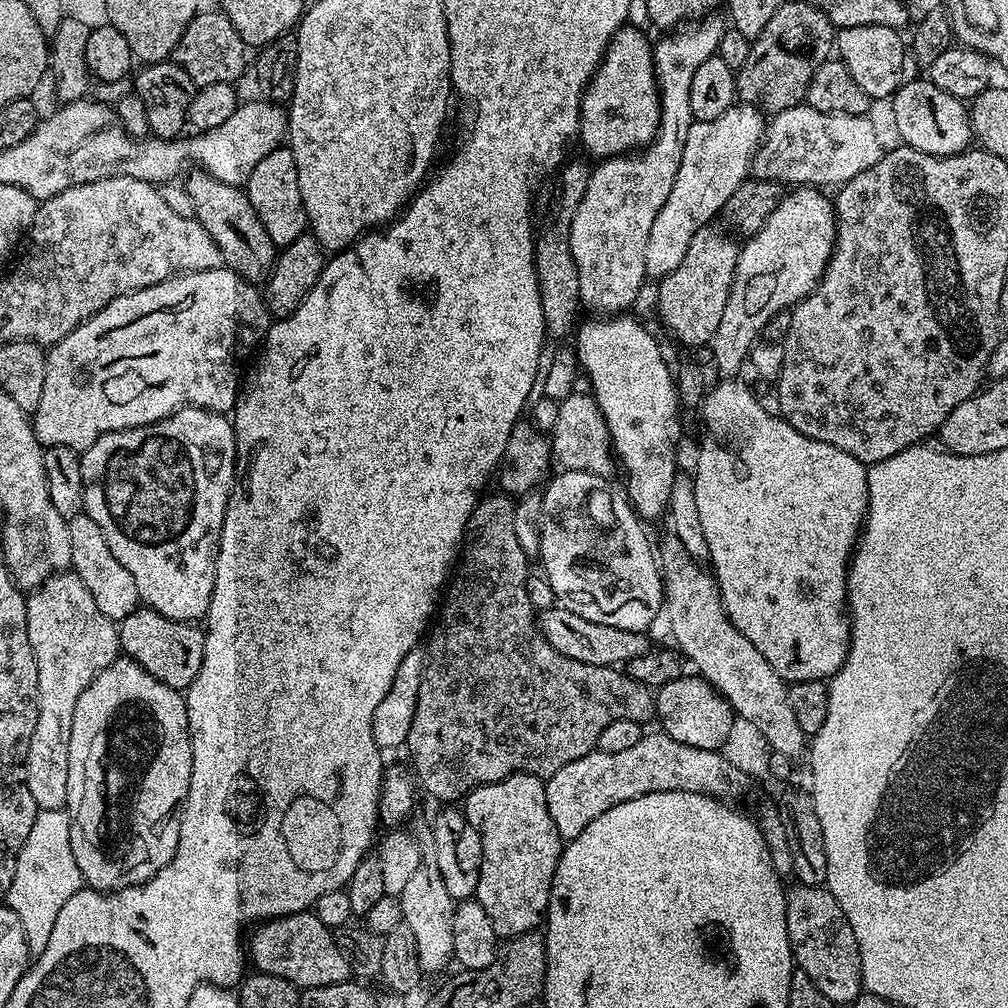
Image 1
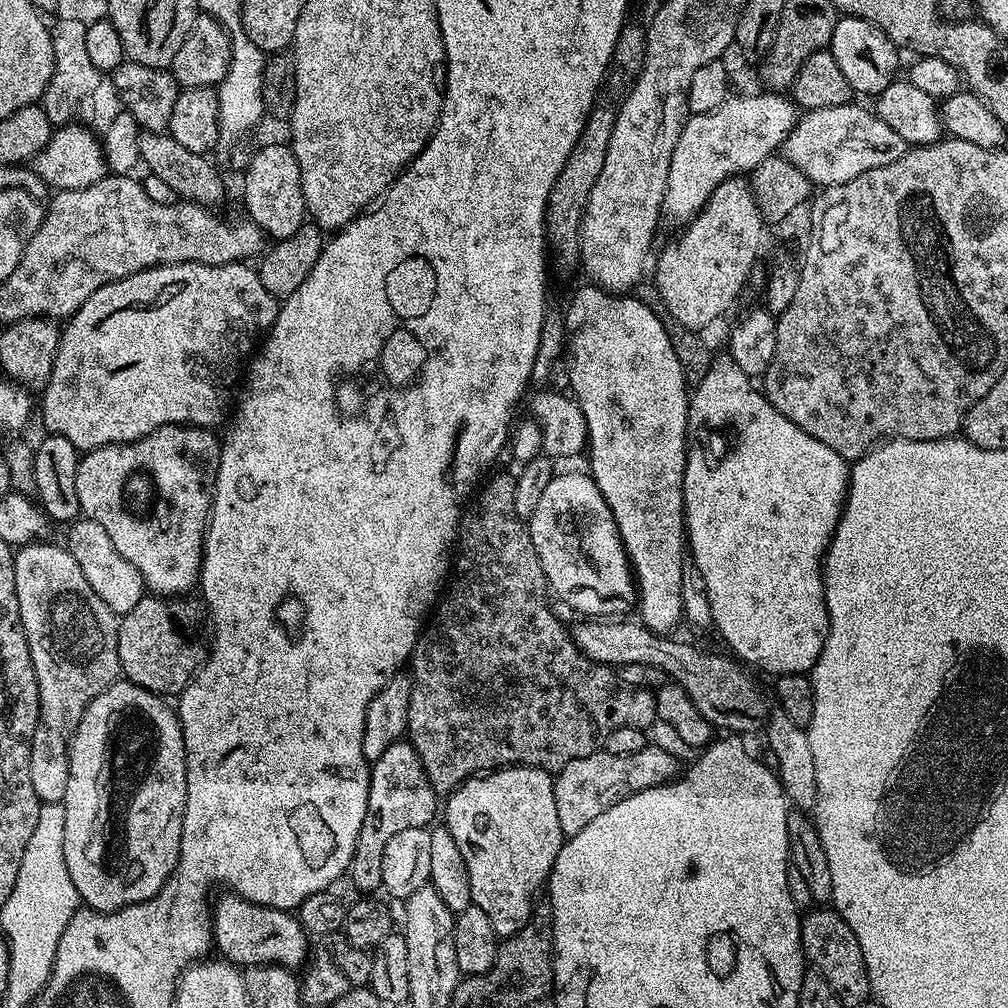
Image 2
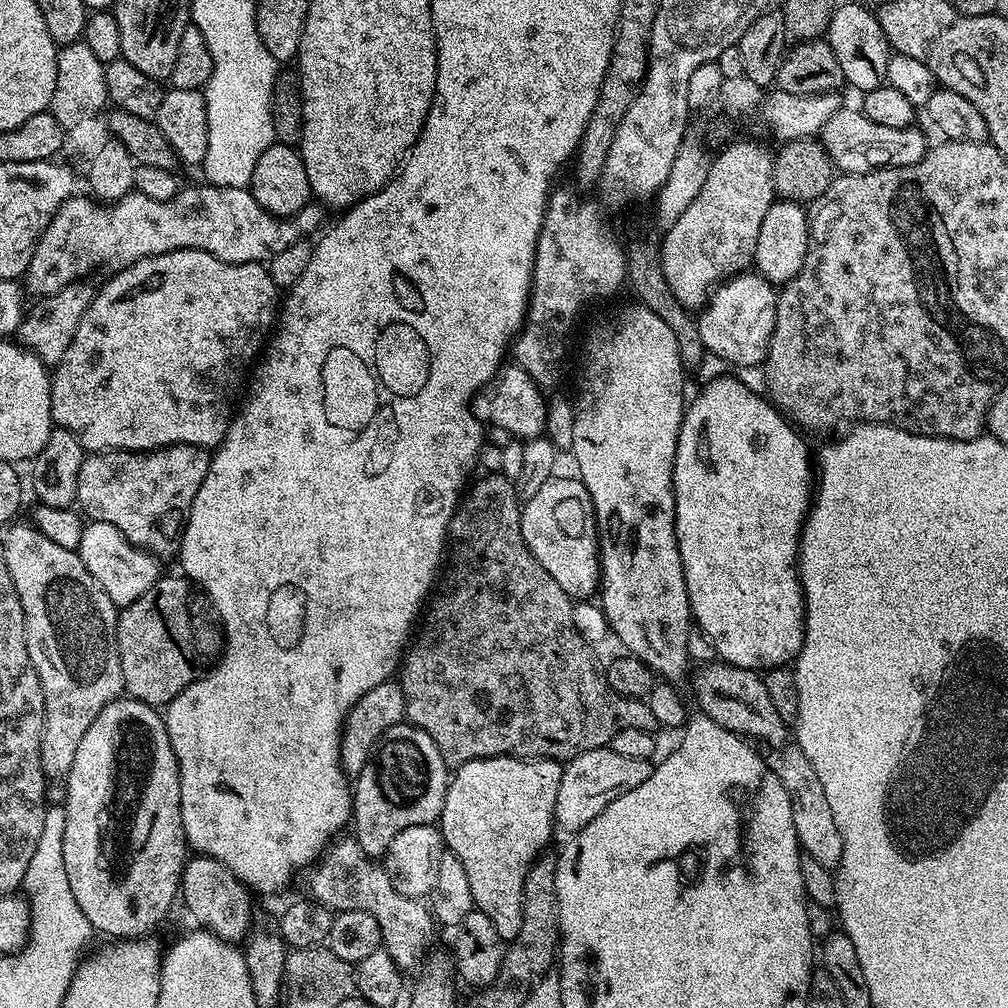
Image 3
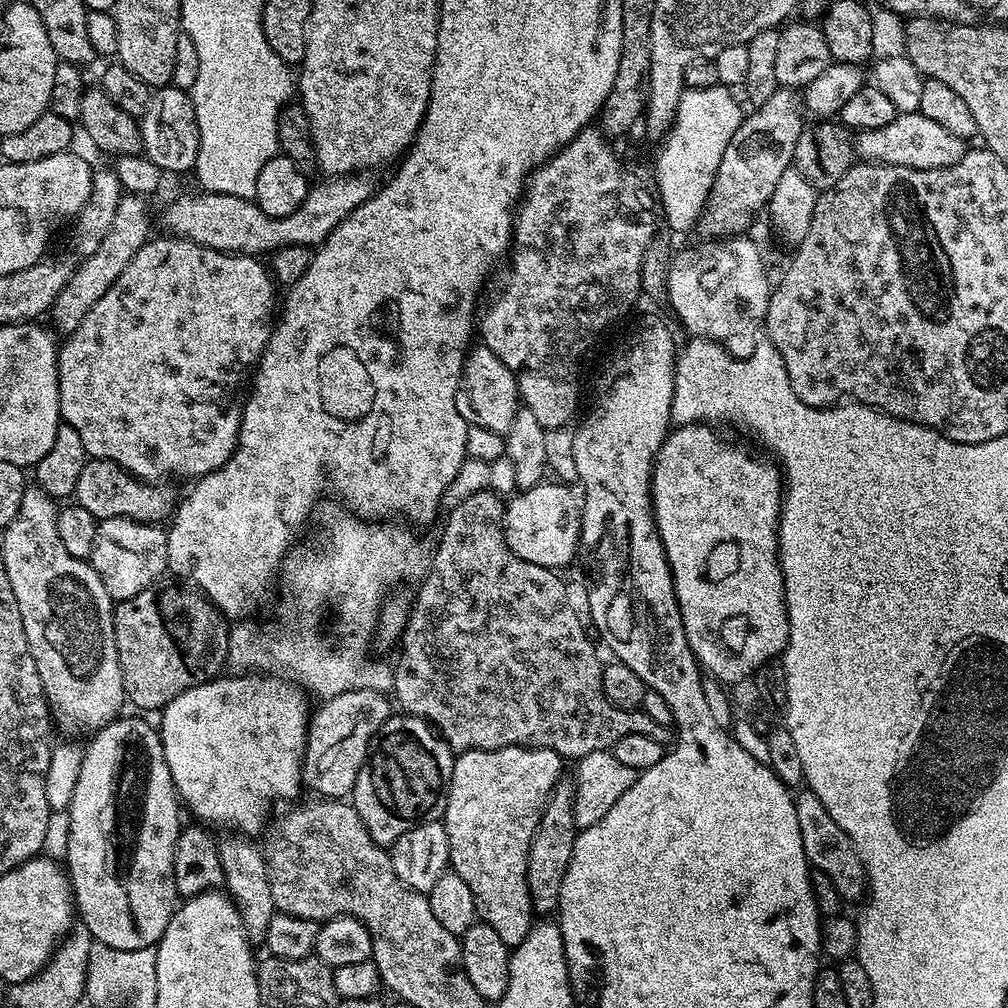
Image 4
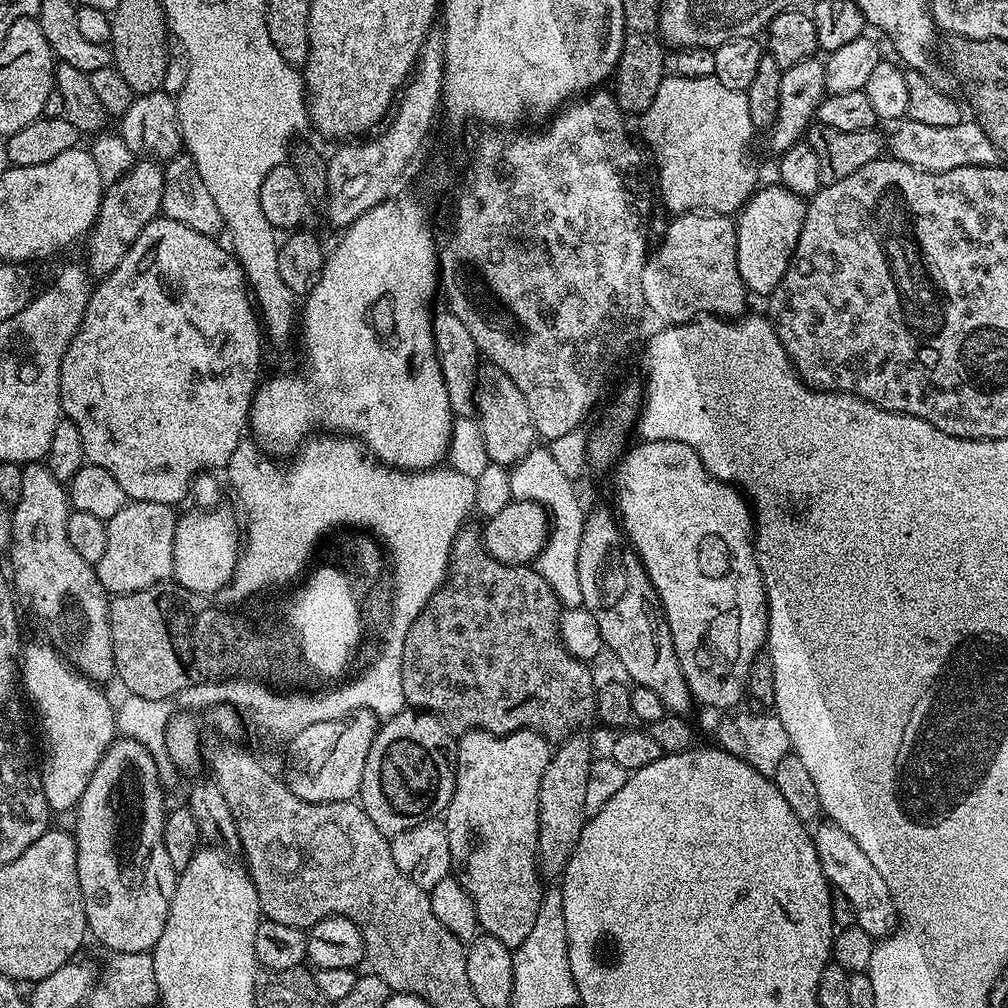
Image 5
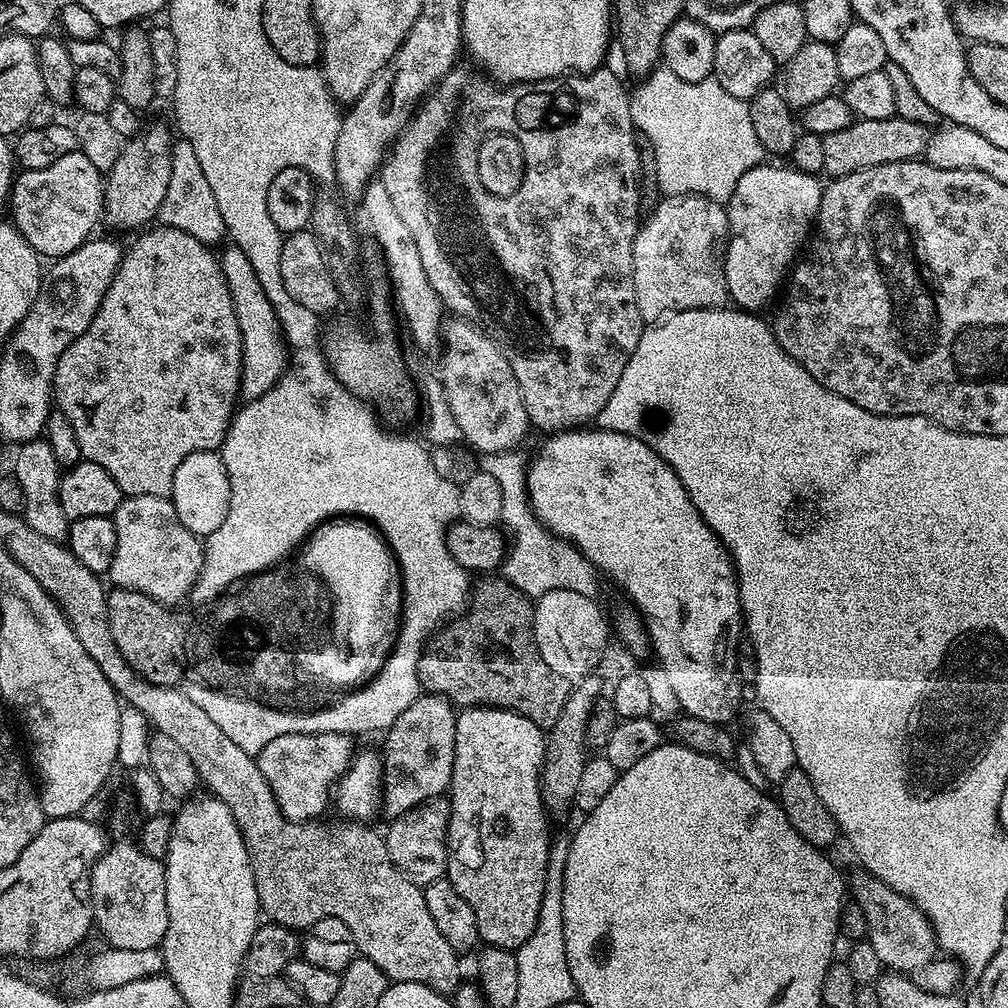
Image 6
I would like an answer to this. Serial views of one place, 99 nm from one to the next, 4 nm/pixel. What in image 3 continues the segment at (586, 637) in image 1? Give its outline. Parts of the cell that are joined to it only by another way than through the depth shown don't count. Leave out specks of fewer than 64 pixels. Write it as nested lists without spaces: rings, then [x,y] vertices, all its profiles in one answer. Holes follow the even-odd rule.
[[[713,662],[699,670],[701,672],[696,677],[691,677],[692,692],[696,695],[695,707],[699,711],[737,736],[751,738],[753,741],[765,740],[770,747],[777,750],[783,749],[789,743],[790,724],[778,714],[777,707],[773,705],[773,699],[764,685],[764,677],[757,669]]]

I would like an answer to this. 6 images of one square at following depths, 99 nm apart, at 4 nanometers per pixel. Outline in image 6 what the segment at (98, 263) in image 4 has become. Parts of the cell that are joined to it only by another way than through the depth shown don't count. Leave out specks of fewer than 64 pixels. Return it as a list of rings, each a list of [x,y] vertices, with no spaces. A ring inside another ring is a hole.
[[[152,124],[148,129],[145,130],[144,128],[136,132],[121,147],[118,162],[114,162],[114,166],[107,172],[104,180],[104,211],[102,216],[105,221],[109,220],[116,228],[140,230],[151,225],[157,219],[162,206],[162,198],[166,198],[166,186],[170,183],[170,158],[172,157],[173,143],[174,136],[168,133],[166,125]]]

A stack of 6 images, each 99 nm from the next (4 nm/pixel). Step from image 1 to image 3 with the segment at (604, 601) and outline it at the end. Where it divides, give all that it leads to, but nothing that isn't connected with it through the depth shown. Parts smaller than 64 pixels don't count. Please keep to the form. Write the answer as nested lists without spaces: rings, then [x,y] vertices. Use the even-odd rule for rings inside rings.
[[[553,475],[551,480],[520,509],[522,538],[542,562],[546,574],[573,598],[597,595],[600,587],[600,531],[596,529],[594,502],[586,486],[578,478]]]

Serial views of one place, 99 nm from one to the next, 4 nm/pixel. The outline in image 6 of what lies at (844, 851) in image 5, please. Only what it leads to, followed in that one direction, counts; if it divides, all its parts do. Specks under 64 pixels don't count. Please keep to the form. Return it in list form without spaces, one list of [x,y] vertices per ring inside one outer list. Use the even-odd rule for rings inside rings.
[[[856,870],[850,876],[850,896],[860,907],[862,914],[866,914],[866,942],[874,946],[885,969],[908,977],[919,988],[934,992],[937,996],[951,996],[957,991],[955,988],[960,984],[961,965],[955,959],[942,955],[936,942],[936,931],[917,904],[863,870]]]

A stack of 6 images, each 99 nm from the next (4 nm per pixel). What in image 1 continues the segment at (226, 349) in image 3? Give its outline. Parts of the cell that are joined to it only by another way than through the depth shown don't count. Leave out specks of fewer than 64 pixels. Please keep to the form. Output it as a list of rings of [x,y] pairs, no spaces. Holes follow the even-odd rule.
[[[227,266],[201,272],[184,272],[181,276],[172,276],[168,280],[158,282],[154,286],[146,286],[142,290],[134,290],[114,298],[102,310],[95,312],[89,320],[82,322],[66,338],[51,345],[46,352],[46,378],[42,382],[42,399],[38,401],[34,415],[31,417],[32,429],[36,441],[44,448],[50,446],[70,446],[77,450],[89,448],[102,434],[117,432],[127,428],[137,428],[158,422],[180,408],[208,408],[211,412],[231,413],[236,407],[236,397],[240,394],[242,371],[240,363],[248,356],[252,347],[263,341],[265,332],[270,327],[270,313],[264,302],[261,289],[251,280],[243,280],[237,272]]]

